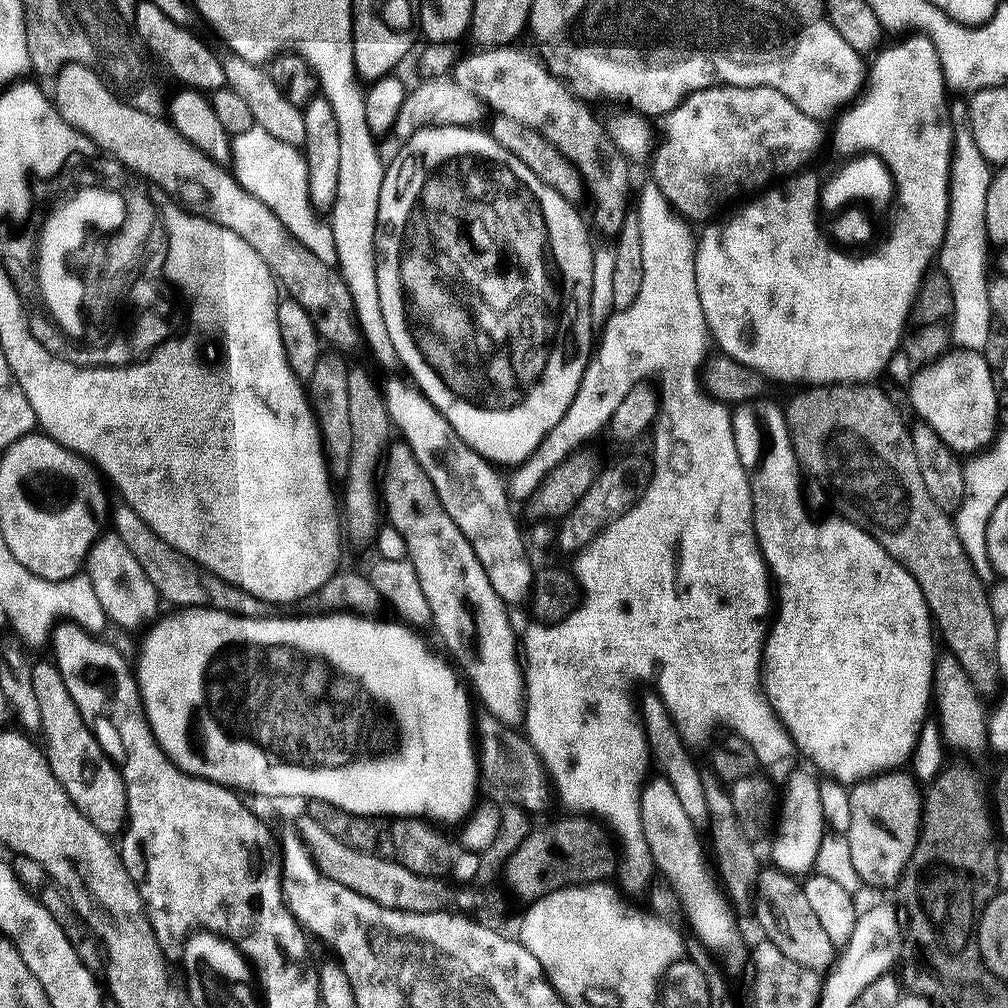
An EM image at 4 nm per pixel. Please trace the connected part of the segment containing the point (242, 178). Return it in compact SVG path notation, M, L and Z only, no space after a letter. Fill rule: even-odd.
M258 125L233 137L232 140L232 173L248 193L254 194L260 202L275 214L287 231L312 256L328 267L337 265L337 250L333 242L331 227L324 227L314 219L315 211L309 202L308 194L308 162L300 160L272 160L272 156L294 156L299 154L299 147L286 143ZM244 160L252 164L260 164L260 168L252 168L244 172Z

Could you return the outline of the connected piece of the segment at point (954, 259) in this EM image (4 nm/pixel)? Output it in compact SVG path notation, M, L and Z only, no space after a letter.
M966 128L958 131L954 140L954 154L948 182L948 212L940 256L944 272L960 274L962 276L960 286L966 286L962 290L978 290L978 294L988 291L988 276L985 275L984 266L986 248L988 249L985 210L992 177L992 170L991 168L989 170L988 166L988 160L975 144L971 131Z

